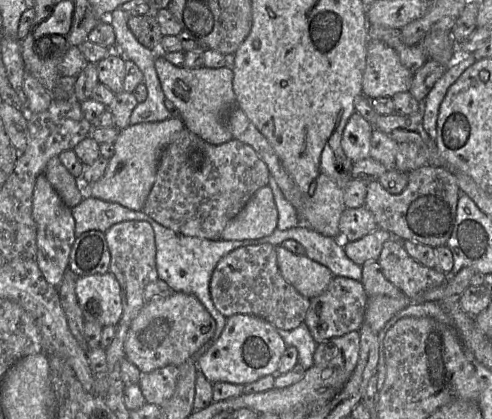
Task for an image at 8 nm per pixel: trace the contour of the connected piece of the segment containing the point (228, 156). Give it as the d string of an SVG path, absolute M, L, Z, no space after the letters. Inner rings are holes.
M184 128L180 135L163 150L156 180L142 211L178 234L222 240L221 234L226 225L244 208L257 190L269 184L270 176L266 163L248 144L232 139L214 145Z

